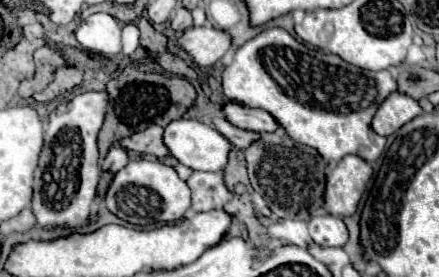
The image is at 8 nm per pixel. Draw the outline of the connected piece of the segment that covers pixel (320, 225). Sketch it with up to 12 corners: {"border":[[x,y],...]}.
{"border":[[319,214],[309,236],[321,246],[345,246],[349,232],[341,218]]}

